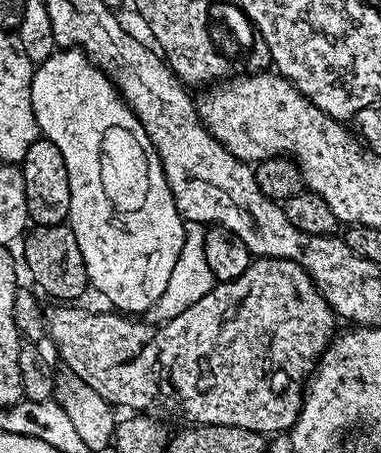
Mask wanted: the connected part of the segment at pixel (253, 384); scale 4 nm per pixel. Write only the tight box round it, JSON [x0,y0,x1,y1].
[56,258,334,436]

